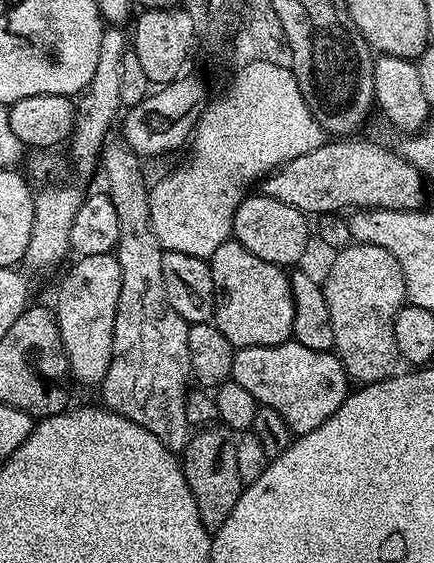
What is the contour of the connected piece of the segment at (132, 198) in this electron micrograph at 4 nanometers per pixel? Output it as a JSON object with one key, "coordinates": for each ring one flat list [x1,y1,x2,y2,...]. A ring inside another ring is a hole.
{"coordinates":[[123,141,103,144,101,169,103,165,103,175,107,178,105,193,114,202,119,221,119,246,113,253,121,265,121,297,117,301,117,317,113,325,113,353,101,384,101,403,106,410,115,411,149,429,149,433,153,433,153,437,157,437,157,441,161,441,169,450,182,453,193,434,191,422,185,417,185,401,193,379,189,361,189,324,181,317,181,313,177,313,177,309,173,309,173,305,169,305,169,297,165,293,165,277,161,277,164,249,157,241,157,233,153,233,151,228,149,183,143,180,139,163,140,156]]}

